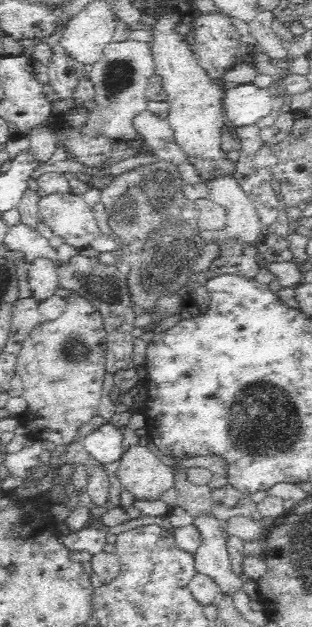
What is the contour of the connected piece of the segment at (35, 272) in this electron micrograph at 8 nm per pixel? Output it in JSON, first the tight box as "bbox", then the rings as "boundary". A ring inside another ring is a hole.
{"bbox":[27,258,59,303],"boundary":[[[47,258],[34,259],[27,267],[27,277],[32,289],[32,299],[43,303],[49,296],[54,295],[59,286],[56,263]]]}

